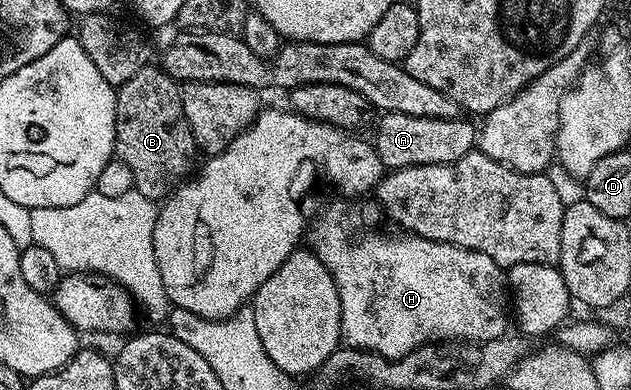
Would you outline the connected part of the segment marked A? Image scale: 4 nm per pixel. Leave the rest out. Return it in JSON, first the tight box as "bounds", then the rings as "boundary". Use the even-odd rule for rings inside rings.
{"bounds":[372,112,476,170],"boundary":[[[388,112],[381,119],[372,147],[386,170],[456,162],[456,158],[464,158],[476,144],[475,125],[470,125],[465,118],[416,118],[412,114]]]}

